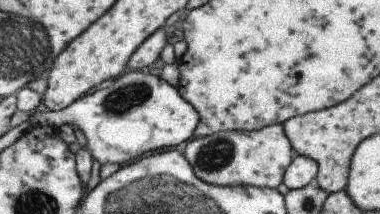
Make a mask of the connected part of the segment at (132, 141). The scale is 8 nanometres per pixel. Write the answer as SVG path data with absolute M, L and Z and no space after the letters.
M128 71L113 79L110 86L84 94L64 109L34 110L28 122L31 126L46 125L55 129L63 124L74 125L82 131L86 148L94 161L100 165L116 163L122 166L144 153L176 147L178 143L190 140L198 120L198 113L192 105L186 103L177 89L164 79L140 71Z

